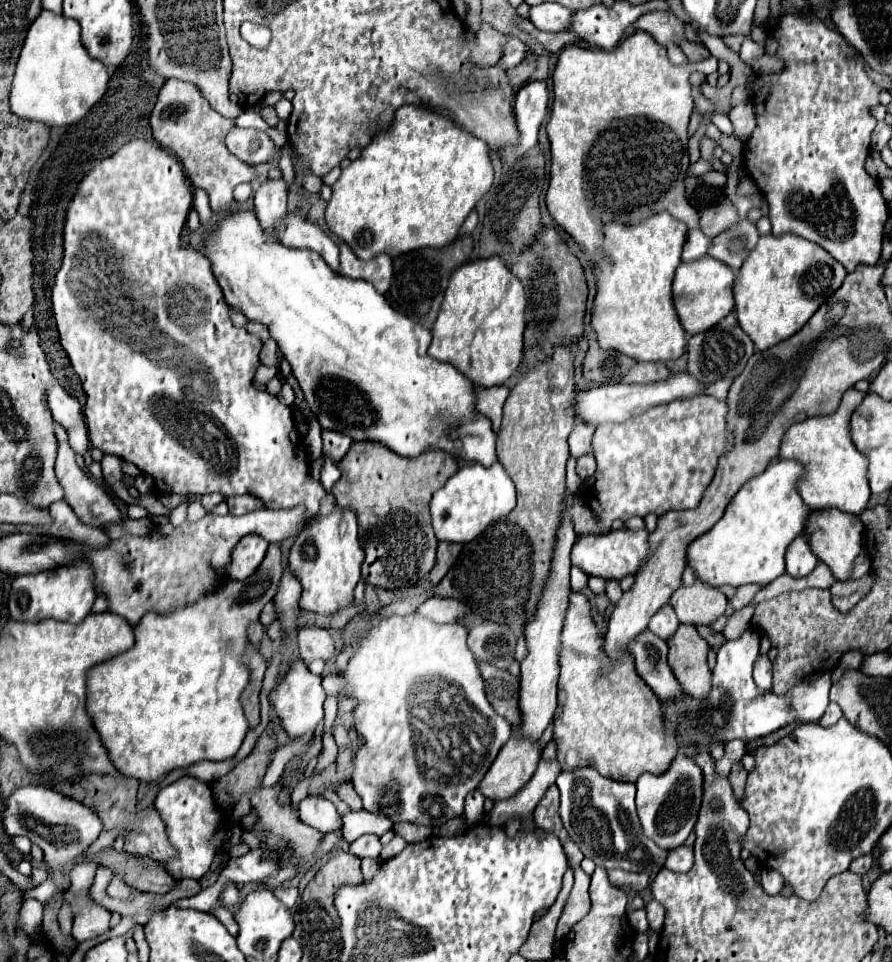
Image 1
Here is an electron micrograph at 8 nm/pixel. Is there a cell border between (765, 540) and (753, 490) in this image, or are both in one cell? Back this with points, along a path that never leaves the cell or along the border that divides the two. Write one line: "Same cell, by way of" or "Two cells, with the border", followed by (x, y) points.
Same cell, by way of (772, 515)

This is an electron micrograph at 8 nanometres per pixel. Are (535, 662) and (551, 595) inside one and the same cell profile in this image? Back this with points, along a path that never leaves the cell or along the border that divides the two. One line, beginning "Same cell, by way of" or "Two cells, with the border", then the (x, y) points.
Same cell, by way of (540, 643)

